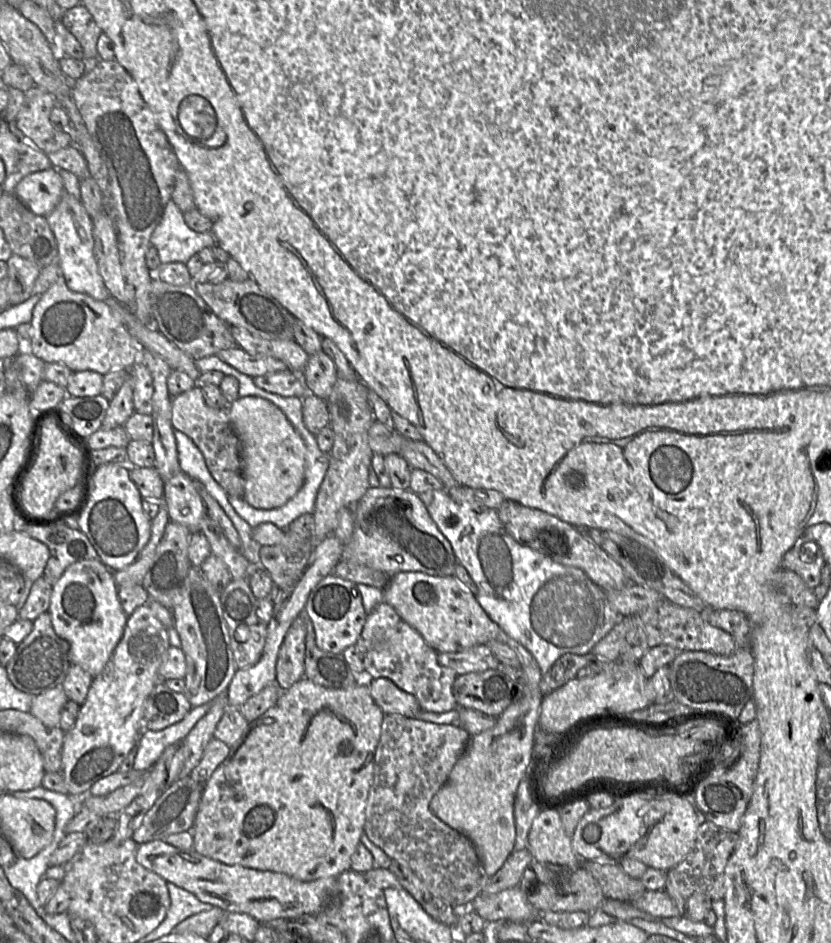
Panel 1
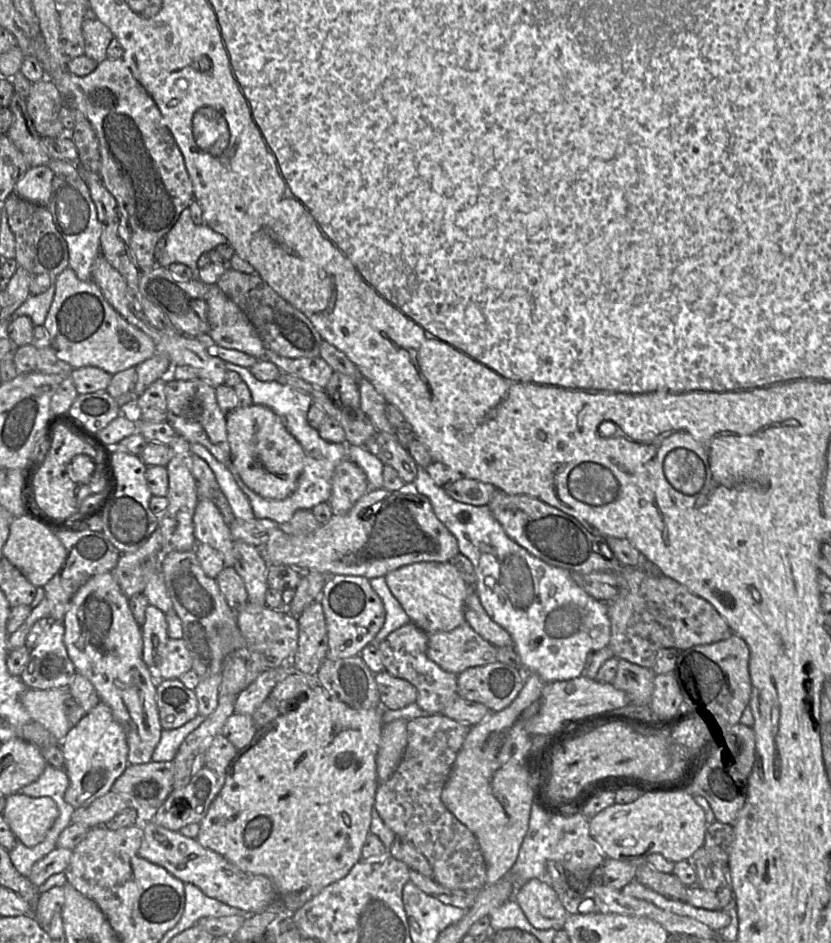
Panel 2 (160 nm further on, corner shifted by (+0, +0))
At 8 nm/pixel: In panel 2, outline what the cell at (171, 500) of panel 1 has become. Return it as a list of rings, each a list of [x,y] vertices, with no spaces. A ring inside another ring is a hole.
[[[199,498],[193,515],[194,536],[198,543],[207,544],[222,557],[225,567],[233,565],[233,543],[229,525],[219,509],[208,498]]]

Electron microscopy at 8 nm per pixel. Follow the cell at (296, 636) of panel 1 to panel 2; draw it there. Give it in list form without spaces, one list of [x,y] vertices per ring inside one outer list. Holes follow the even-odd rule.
[[[319,600],[307,606],[297,618],[298,648],[290,660],[295,671],[316,675],[328,652],[328,634]]]

